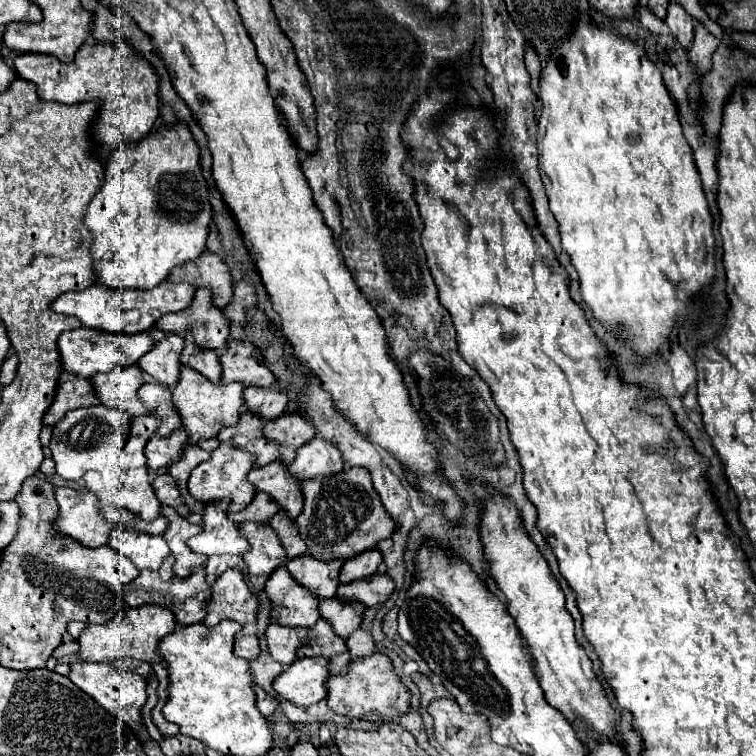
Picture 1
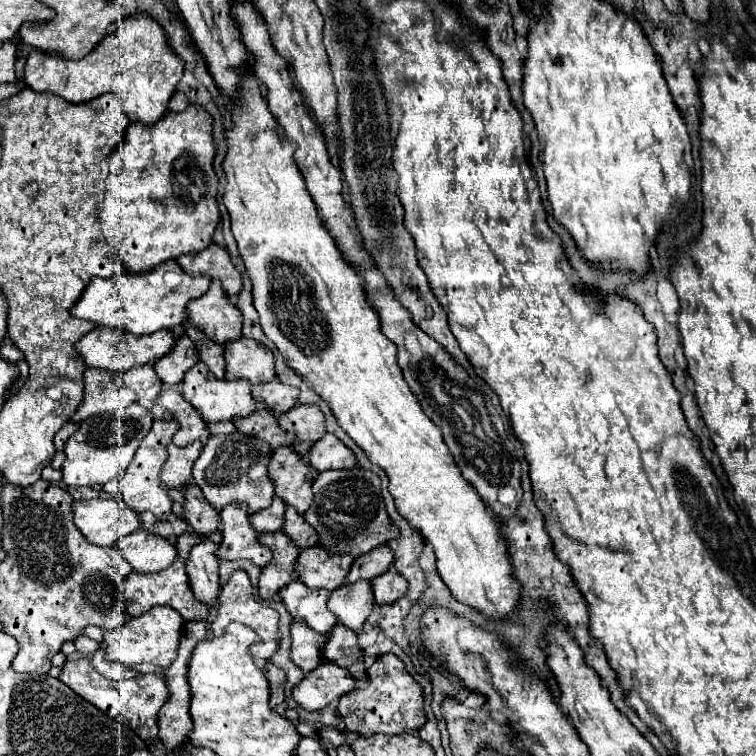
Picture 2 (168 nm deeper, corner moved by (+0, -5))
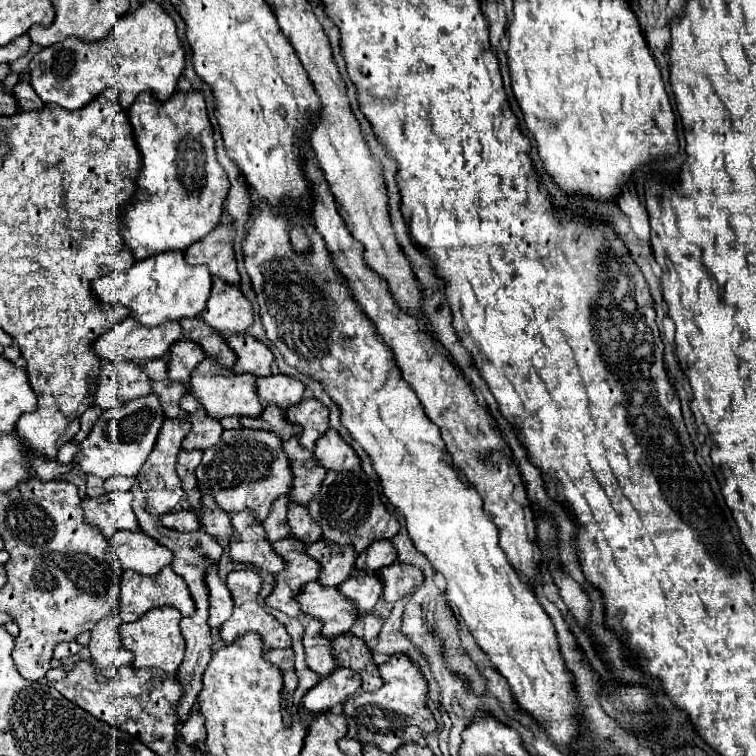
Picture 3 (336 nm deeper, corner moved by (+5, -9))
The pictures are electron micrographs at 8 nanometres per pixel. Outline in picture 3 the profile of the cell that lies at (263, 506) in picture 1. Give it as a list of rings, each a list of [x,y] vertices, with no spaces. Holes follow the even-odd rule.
[[[278,497],[278,501],[272,503],[272,509],[270,509],[270,515],[262,521],[262,527],[266,531],[266,539],[272,543],[272,541],[278,541],[278,539],[284,539],[290,535],[290,529],[288,529],[288,523],[286,523],[286,509],[288,509],[288,497]]]

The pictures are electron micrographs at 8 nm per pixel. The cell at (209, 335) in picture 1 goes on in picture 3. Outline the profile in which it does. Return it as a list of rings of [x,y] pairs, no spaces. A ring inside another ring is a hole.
[[[212,277],[212,283],[212,295],[206,303],[206,309],[198,313],[198,317],[224,339],[246,333],[254,317],[250,301],[244,297],[238,285],[230,285],[218,277]]]

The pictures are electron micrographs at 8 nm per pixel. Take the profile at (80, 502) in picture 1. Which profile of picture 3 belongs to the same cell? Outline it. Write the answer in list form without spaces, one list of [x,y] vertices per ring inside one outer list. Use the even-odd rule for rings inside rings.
[[[108,493],[94,499],[82,501],[84,521],[92,527],[98,527],[106,539],[120,529],[126,531],[140,531],[138,519],[132,511],[132,493]]]

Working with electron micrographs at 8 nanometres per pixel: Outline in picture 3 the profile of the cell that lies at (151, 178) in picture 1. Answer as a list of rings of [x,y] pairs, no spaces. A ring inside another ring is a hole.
[[[190,91],[188,95],[174,93],[166,103],[158,103],[150,93],[140,93],[134,105],[128,109],[128,119],[142,157],[142,169],[134,179],[136,193],[124,209],[124,225],[120,229],[122,239],[136,261],[166,251],[186,251],[194,241],[206,237],[220,223],[222,207],[230,189],[226,171],[216,161],[212,125],[208,121],[204,97],[196,91]]]

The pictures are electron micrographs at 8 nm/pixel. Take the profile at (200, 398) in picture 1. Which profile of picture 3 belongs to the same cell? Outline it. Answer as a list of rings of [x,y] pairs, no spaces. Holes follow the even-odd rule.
[[[204,359],[190,377],[190,395],[206,409],[212,419],[224,417],[258,417],[262,413],[262,405],[256,397],[256,377],[250,373],[236,375],[232,369],[224,369],[212,359]]]

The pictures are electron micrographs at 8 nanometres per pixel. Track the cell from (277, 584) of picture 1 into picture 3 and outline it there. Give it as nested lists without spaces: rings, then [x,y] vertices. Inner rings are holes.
[[[312,581],[302,587],[302,591],[294,597],[304,615],[310,615],[322,621],[322,635],[332,639],[350,631],[352,623],[358,619],[356,607],[336,591],[336,587],[322,587]]]

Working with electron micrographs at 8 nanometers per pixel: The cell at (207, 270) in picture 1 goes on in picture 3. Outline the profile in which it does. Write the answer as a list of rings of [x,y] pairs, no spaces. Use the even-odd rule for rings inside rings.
[[[218,225],[210,235],[196,241],[190,249],[184,251],[188,265],[206,265],[212,275],[218,275],[230,285],[240,281],[236,271],[236,257],[232,249],[232,225]]]

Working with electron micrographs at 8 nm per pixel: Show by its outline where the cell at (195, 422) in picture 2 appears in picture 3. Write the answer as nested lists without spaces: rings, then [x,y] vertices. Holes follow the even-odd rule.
[[[188,393],[180,399],[180,407],[188,413],[188,419],[192,421],[192,429],[186,435],[186,439],[182,441],[182,449],[186,451],[194,451],[194,449],[210,449],[218,443],[220,435],[222,435],[222,425],[208,417],[206,411],[202,409],[200,403],[194,403],[194,397]]]

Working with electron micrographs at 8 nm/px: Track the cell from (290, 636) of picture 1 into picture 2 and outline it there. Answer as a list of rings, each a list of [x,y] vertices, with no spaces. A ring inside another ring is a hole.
[[[295,621],[291,625],[291,637],[293,637],[291,657],[305,673],[311,673],[315,667],[323,663],[323,647],[327,643],[327,637],[319,635],[303,621],[301,623]]]

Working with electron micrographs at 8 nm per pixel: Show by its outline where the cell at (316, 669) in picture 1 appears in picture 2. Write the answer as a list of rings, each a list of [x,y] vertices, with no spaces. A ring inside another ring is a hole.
[[[325,661],[293,689],[293,699],[307,711],[319,711],[353,689],[355,679],[351,673],[345,667]]]

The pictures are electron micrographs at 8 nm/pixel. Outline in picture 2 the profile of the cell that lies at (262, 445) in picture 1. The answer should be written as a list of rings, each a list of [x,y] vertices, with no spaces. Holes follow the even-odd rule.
[[[259,409],[247,417],[235,417],[233,423],[241,433],[265,439],[273,449],[279,445],[291,445],[295,441],[295,433],[283,431],[277,423],[277,417],[269,409]]]

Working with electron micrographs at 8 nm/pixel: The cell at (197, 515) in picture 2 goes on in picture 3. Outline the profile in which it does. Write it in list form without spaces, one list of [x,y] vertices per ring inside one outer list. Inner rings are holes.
[[[212,499],[204,501],[204,517],[200,519],[200,525],[206,533],[210,533],[216,539],[228,539],[232,533],[230,515],[222,511]]]

